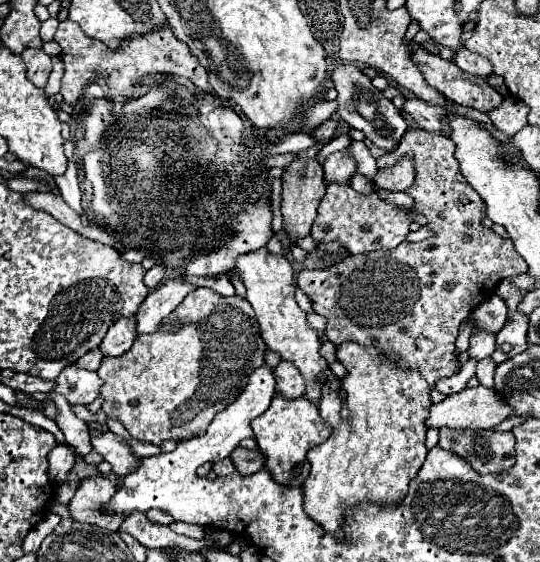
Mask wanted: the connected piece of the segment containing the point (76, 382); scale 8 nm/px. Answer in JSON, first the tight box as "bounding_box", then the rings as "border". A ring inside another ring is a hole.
{"bounding_box":[55,365,103,405],"border":[[[69,365],[57,377],[55,393],[61,393],[71,405],[89,405],[95,397],[99,397],[103,379],[87,369],[79,369]]]}

